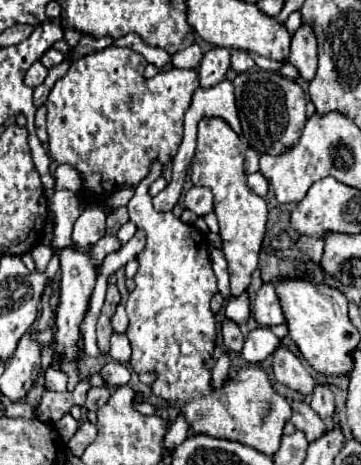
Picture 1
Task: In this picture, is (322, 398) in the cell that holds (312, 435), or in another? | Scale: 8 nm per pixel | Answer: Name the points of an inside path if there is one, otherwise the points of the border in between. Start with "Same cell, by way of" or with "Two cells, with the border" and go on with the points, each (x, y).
Two cells, with the border (308, 402), (311, 405), (311, 408), (313, 408), (313, 410), (315, 410), (315, 412), (317, 412), (317, 414), (323, 419)

